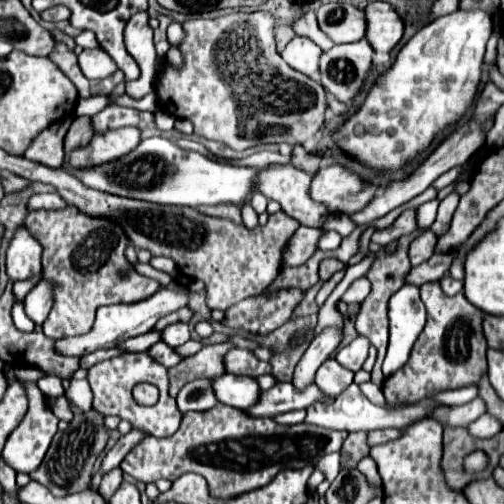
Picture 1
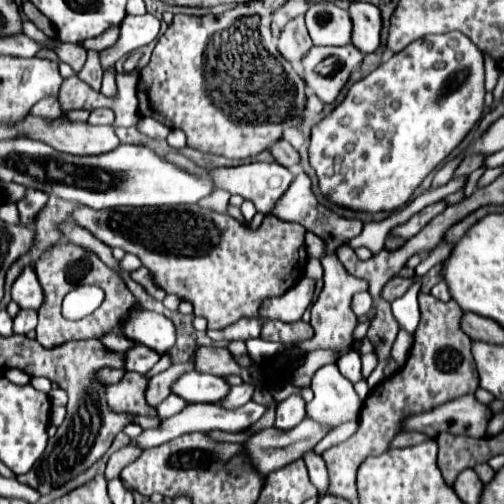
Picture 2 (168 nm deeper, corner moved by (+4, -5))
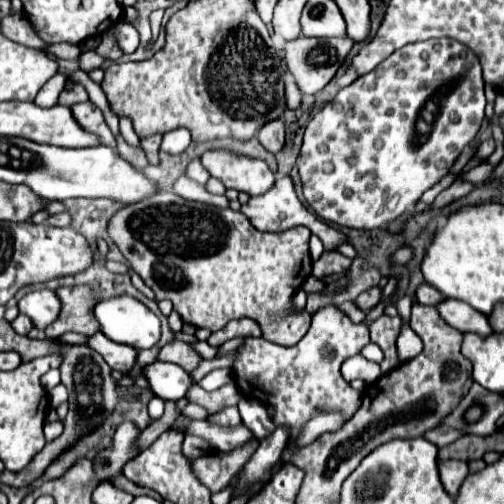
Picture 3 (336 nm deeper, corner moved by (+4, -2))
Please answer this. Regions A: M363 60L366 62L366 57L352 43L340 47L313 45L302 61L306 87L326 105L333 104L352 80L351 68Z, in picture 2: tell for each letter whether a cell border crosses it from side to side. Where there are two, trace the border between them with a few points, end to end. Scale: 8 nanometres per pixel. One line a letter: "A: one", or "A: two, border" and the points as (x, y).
A: one

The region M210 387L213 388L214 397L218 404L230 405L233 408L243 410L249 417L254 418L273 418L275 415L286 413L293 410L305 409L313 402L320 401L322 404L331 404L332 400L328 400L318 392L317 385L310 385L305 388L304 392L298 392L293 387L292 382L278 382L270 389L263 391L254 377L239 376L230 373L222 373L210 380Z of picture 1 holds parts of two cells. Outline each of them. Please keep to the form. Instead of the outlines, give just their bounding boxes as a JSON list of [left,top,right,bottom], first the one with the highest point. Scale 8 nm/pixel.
[[210,373,262,410],[243,382,332,418]]

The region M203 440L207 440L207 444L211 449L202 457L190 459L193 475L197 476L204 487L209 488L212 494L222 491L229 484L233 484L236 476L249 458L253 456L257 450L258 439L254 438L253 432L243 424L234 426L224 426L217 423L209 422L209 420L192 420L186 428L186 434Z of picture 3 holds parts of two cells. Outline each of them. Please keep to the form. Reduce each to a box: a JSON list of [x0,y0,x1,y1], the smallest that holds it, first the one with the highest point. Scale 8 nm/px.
[[186,420,254,451],[190,438,258,494]]

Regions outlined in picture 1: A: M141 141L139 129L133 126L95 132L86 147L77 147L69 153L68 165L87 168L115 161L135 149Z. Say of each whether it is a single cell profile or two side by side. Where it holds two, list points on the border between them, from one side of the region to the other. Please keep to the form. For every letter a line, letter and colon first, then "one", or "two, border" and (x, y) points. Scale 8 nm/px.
A: one

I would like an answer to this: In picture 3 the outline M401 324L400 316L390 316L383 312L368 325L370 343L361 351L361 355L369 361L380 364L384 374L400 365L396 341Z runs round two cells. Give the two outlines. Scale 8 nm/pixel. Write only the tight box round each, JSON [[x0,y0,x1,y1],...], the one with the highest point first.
[[368,312,401,374],[361,343,384,364]]

